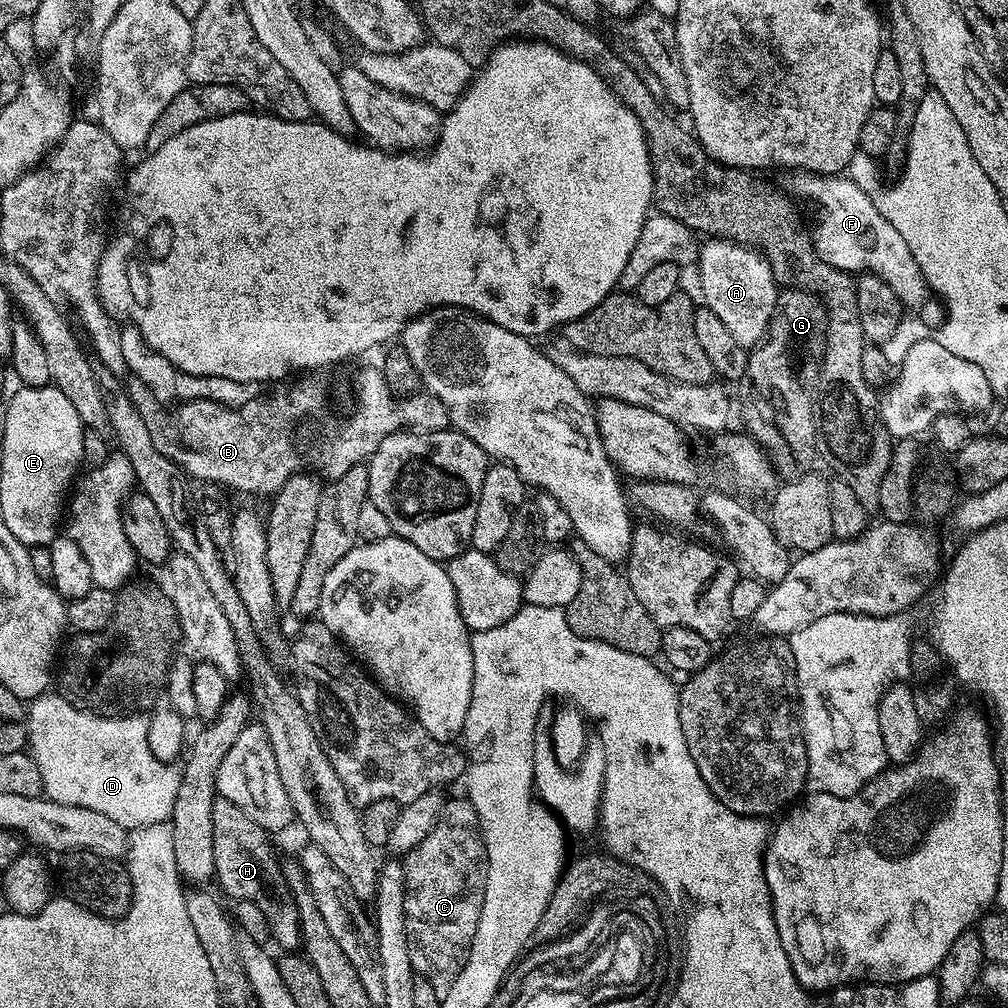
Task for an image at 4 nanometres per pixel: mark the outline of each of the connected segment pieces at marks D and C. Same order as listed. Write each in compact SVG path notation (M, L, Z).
M47 692L35 698L29 703L27 713L28 752L38 766L43 780L42 790L47 799L62 805L97 810L129 830L171 819L182 770L179 765L164 763L153 754L149 746L147 717L140 714L107 717L101 713L89 712L56 692Z
M460 798L460 800L449 799L447 803L445 803L444 809L440 811L440 817L434 826L434 830L430 830L430 834L426 834L426 838L422 838L422 842L418 842L418 846L414 846L414 850L407 852L403 857L402 863L404 865L404 886L406 888L406 898L404 899L404 921L406 922L406 942L408 943L408 949L410 950L412 970L417 976L426 978L426 981L430 982L431 986L442 998L448 993L450 986L458 978L462 966L466 966L466 962L470 958L470 946L474 942L474 930L478 930L478 918L482 918L482 902L486 898L488 855L486 854L484 839L480 833L478 814L474 810L472 803L466 798Z

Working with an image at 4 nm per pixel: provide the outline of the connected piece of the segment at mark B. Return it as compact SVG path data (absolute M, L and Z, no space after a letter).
M379 367L364 368L356 376L356 405L352 408L352 413L341 422L336 428L336 420L332 417L332 412L328 409L328 388L320 380L300 380L304 378L292 378L287 382L281 383L273 390L269 396L264 394L257 394L250 402L246 402L240 408L227 408L225 404L219 404L213 400L185 400L177 403L176 409L172 409L165 401L154 398L154 390L150 390L150 386L146 386L146 382L142 382L142 378L132 376L127 381L126 387L128 390L128 397L130 402L134 402L134 410L138 410L138 414L142 414L142 418L146 422L146 430L150 430L150 439L154 441L154 446L158 446L158 450L162 450L162 454L166 454L166 458L170 458L179 466L189 477L192 476L196 480L209 480L212 484L225 484L228 488L237 488L240 492L253 492L256 496L271 497L282 486L286 486L286 482L291 476L299 476L305 470L316 470L312 468L320 468L319 475L328 480L337 480L342 478L342 474L346 474L346 470L350 470L350 466L358 466L371 460L372 455L378 450L378 446L382 442L382 438L386 438L395 432L402 432L405 430L419 430L421 432L435 432L443 429L446 424L446 413L442 402L438 402L438 398L429 396L427 392L421 390L410 396L396 396L388 386L384 373Z

